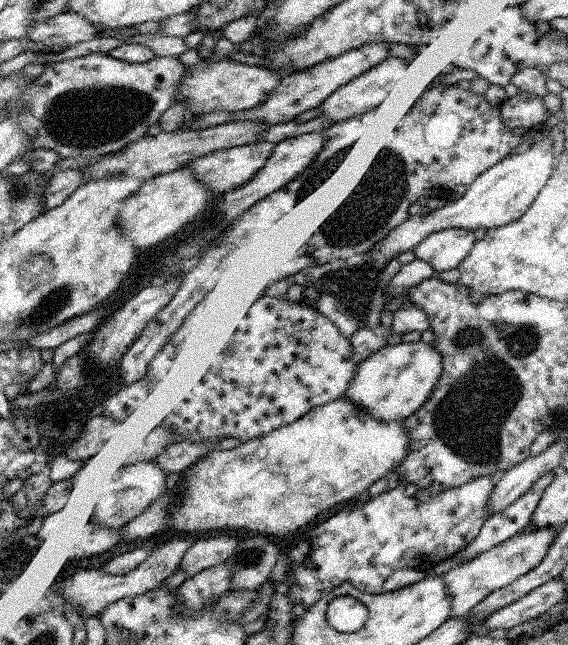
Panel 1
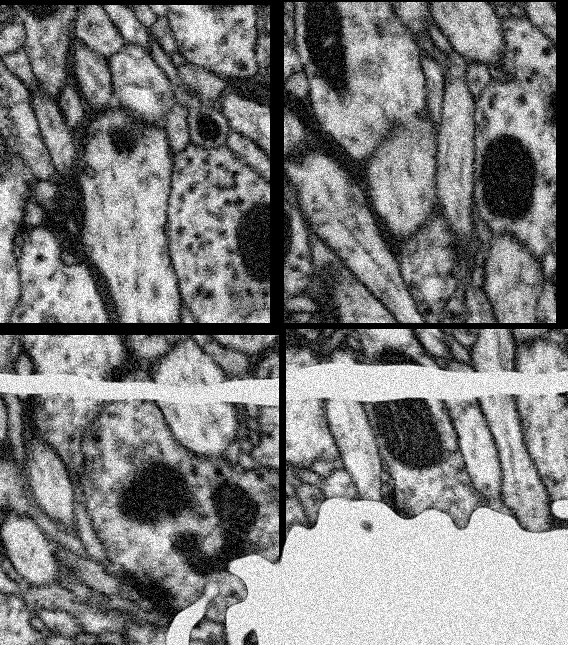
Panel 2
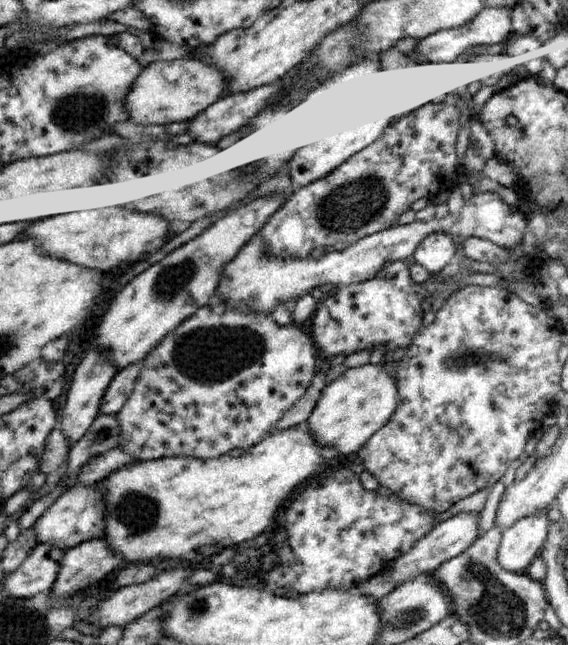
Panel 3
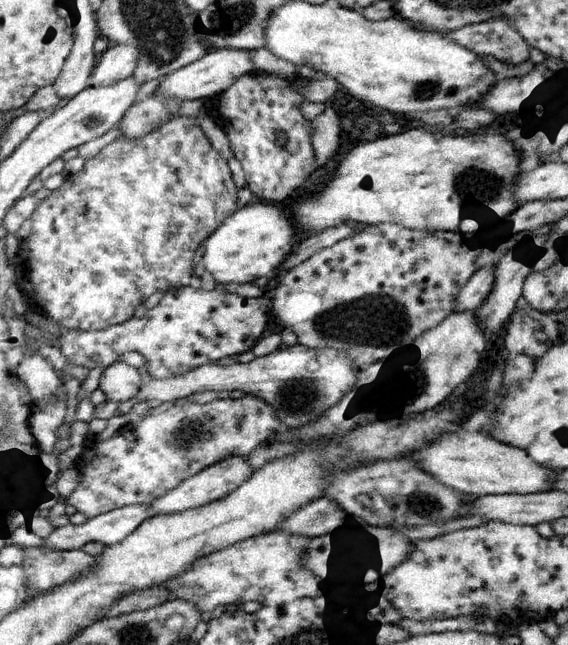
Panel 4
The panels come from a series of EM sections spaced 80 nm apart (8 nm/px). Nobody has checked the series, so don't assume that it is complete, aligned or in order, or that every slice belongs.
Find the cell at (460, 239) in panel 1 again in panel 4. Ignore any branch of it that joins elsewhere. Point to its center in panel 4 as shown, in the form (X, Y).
(119, 380)

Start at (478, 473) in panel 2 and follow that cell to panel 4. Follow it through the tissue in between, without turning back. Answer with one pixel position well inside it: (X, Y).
(219, 477)

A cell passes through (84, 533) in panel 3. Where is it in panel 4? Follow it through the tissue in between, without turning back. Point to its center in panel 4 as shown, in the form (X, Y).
(554, 179)

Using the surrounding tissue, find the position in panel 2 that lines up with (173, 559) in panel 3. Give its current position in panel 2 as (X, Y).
(76, 148)

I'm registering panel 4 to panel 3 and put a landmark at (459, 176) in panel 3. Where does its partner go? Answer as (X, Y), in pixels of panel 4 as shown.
(72, 443)

